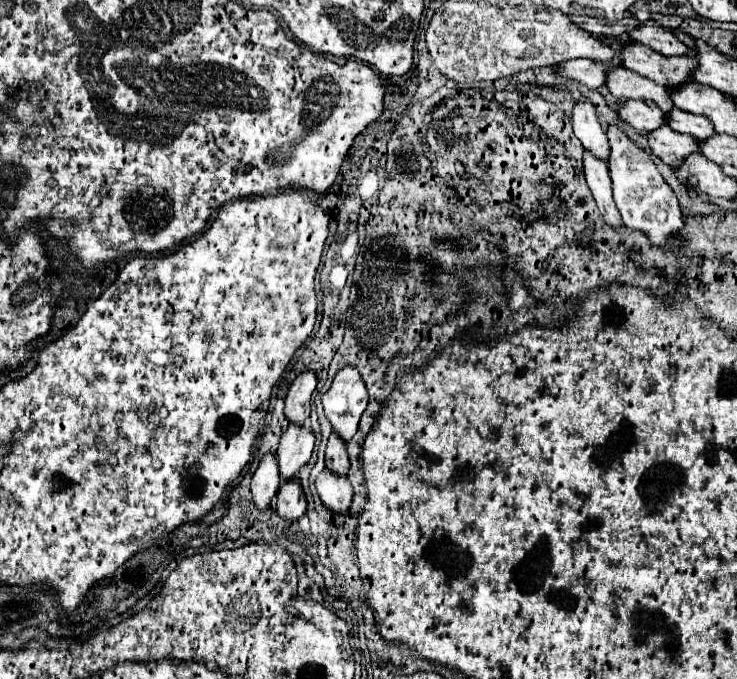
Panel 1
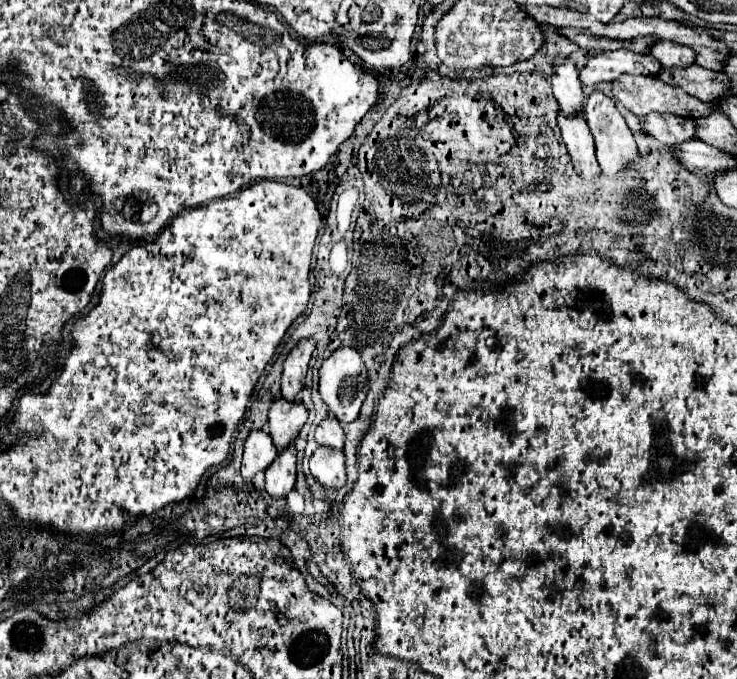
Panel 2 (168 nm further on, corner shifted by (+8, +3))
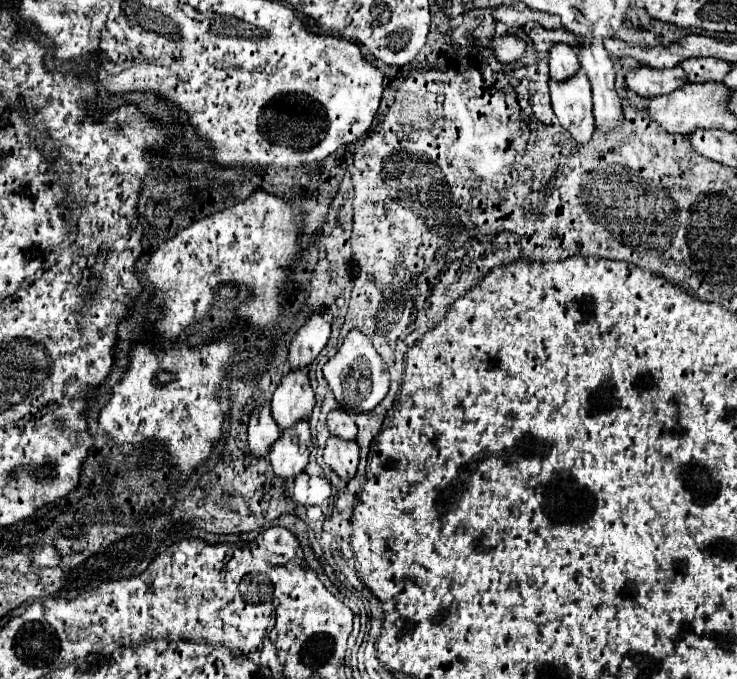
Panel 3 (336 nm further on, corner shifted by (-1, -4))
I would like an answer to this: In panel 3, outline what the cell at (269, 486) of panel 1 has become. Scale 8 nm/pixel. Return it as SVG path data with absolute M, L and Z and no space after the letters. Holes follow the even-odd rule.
M262 406L252 412L250 426L248 426L248 442L250 452L254 458L266 458L272 444L280 438L280 428L274 422L270 408Z

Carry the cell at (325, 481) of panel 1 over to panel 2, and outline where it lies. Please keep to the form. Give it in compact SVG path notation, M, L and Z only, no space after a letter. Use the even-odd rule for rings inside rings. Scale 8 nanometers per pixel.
M317 447L309 459L311 473L325 487L343 487L345 485L345 453Z

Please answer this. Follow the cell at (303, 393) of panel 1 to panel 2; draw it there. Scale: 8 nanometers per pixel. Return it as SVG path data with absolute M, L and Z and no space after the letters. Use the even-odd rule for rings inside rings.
M301 339L291 349L287 359L283 361L283 377L281 377L281 393L283 393L283 397L295 399L297 393L301 391L313 351L315 351L315 341L313 339Z

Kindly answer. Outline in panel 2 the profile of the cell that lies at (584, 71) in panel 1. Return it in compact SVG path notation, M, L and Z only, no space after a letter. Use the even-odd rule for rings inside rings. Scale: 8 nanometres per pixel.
M629 49L605 51L587 61L587 65L581 69L581 83L597 85L603 81L615 81L623 73L655 77L659 69L659 61L655 61L651 55L639 55Z

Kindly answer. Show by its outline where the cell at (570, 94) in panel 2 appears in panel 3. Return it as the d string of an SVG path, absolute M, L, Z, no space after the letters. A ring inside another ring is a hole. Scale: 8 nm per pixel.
M556 44L550 50L548 60L550 60L550 76L556 82L566 82L580 70L580 62L568 44Z

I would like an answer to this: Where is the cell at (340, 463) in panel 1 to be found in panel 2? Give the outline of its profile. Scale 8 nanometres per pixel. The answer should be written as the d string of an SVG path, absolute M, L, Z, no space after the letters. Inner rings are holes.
M327 417L317 425L315 439L317 439L319 445L327 445L327 447L333 447L333 449L343 449L345 433L343 433L343 427L339 425L339 421L335 421L335 417Z

